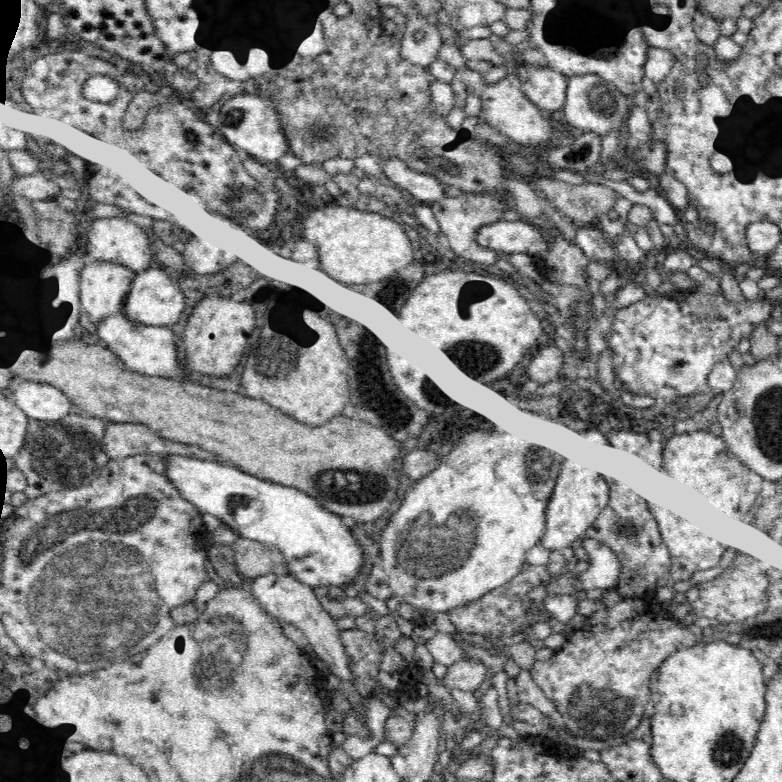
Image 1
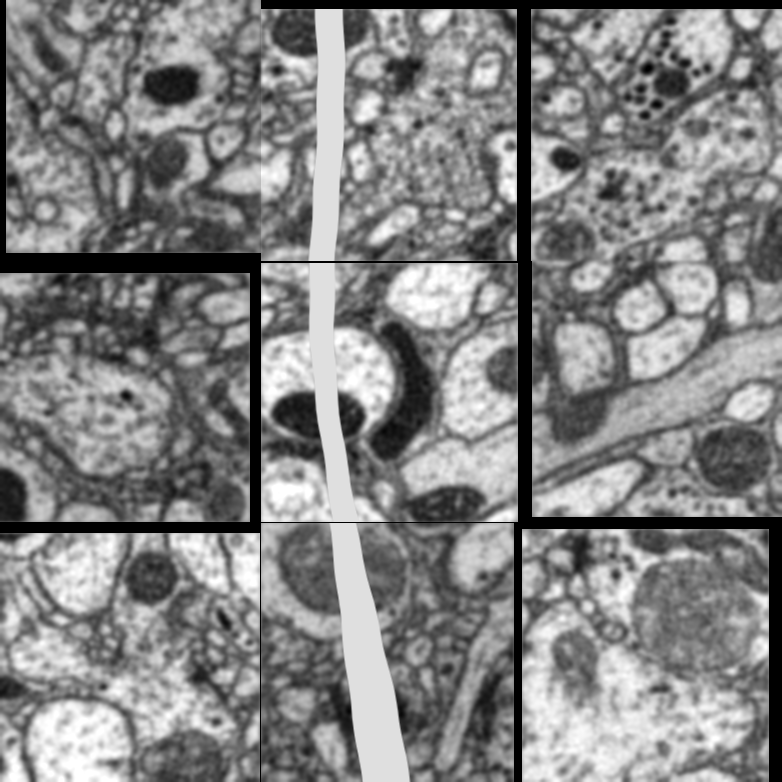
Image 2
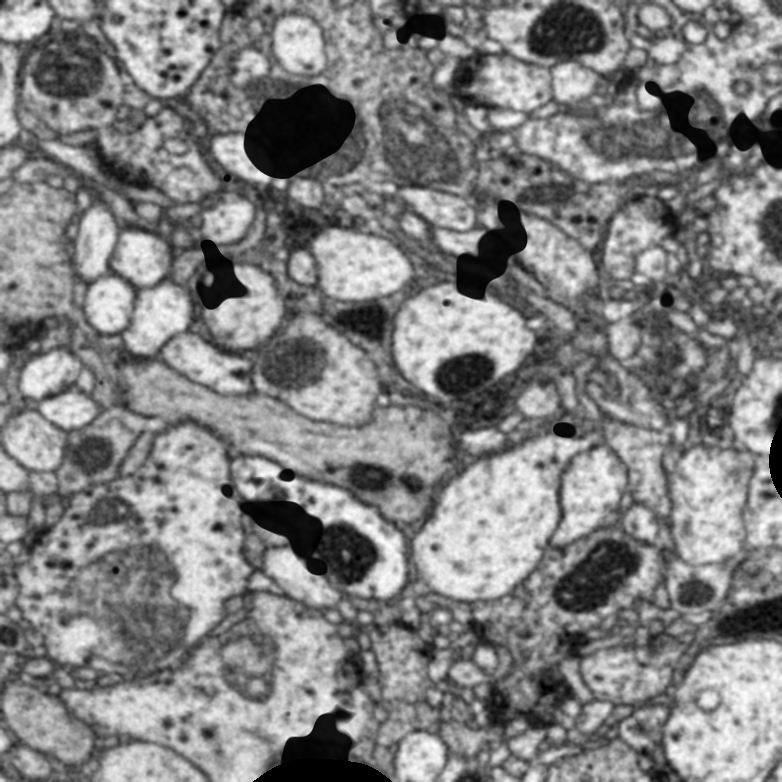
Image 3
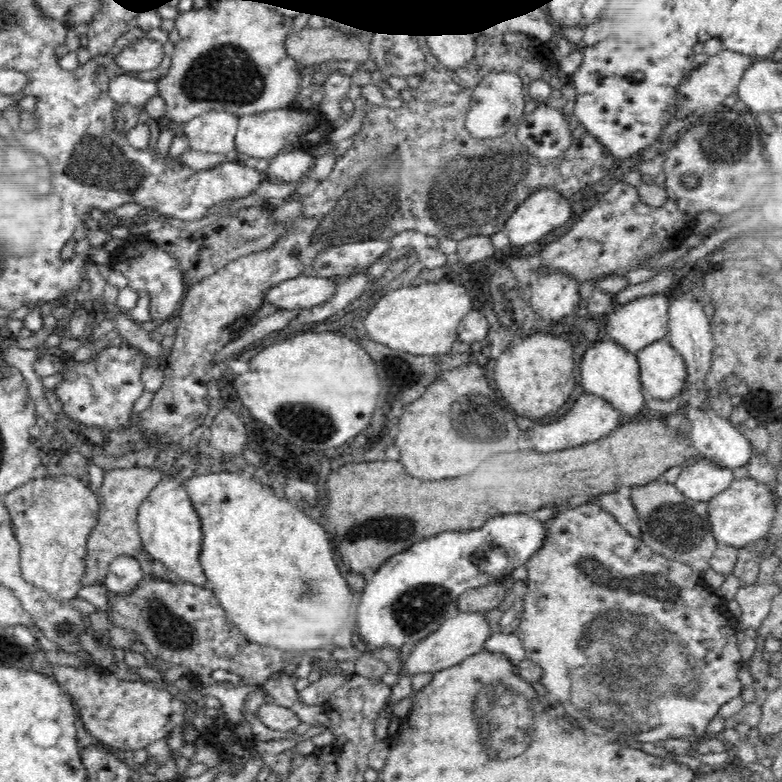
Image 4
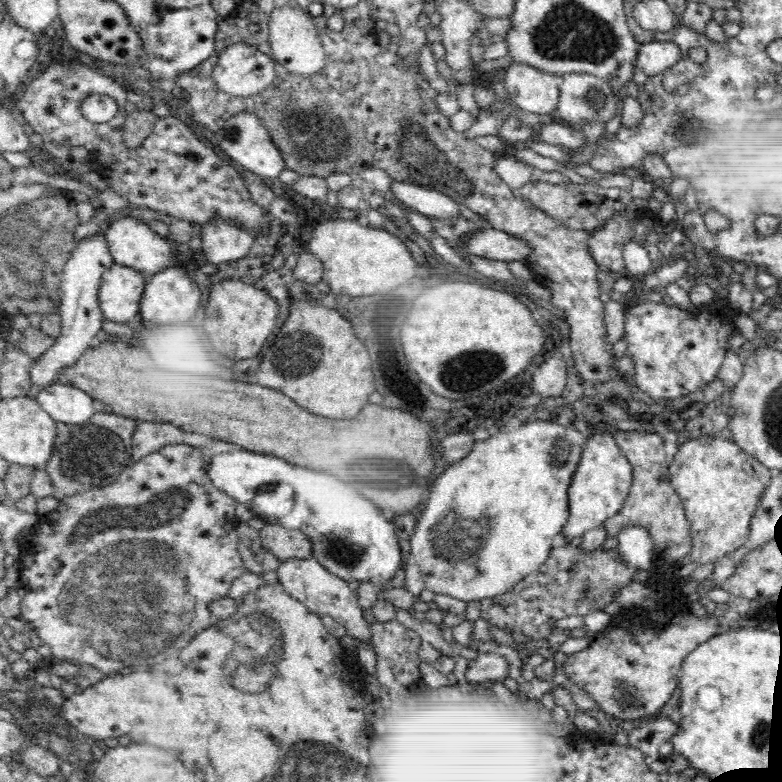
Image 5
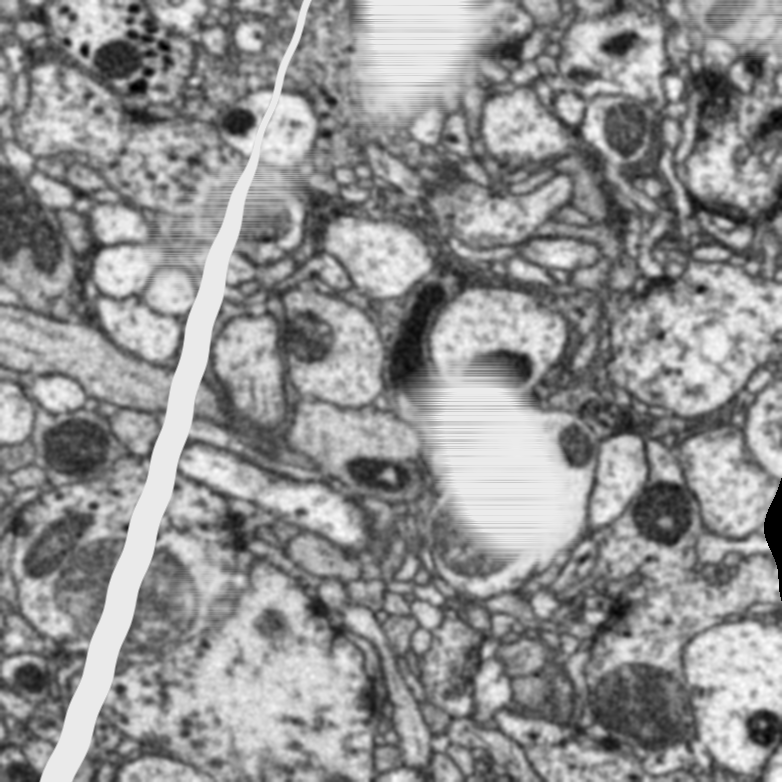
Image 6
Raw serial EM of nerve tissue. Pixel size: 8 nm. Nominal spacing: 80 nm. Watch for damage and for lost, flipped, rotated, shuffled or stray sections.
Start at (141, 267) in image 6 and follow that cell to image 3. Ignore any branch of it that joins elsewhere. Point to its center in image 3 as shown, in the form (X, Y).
(109, 303)

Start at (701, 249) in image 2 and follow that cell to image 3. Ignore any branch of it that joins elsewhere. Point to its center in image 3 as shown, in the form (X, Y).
(141, 258)

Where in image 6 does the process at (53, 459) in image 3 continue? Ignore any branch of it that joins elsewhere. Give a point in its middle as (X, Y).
(1, 412)

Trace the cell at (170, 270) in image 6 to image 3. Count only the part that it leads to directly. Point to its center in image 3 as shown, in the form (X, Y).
(160, 313)

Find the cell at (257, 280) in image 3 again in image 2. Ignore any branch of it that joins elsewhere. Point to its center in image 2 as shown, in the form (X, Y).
(586, 362)

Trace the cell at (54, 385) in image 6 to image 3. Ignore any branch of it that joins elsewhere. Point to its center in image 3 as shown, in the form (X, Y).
(71, 410)

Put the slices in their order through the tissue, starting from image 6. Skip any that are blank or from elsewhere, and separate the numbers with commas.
6, 2, 1, 5, 4, 3

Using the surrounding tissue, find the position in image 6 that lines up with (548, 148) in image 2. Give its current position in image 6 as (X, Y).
(250, 114)

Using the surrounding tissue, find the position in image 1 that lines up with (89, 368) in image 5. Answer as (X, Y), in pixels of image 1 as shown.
(65, 371)

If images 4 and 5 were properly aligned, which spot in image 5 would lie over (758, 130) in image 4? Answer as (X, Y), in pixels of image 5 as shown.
(33, 54)

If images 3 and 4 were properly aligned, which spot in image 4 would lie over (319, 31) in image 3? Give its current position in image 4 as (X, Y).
(474, 90)

